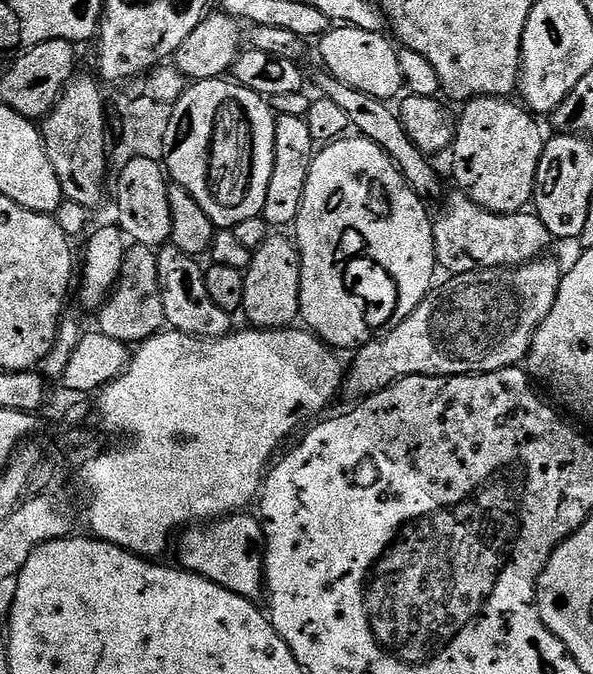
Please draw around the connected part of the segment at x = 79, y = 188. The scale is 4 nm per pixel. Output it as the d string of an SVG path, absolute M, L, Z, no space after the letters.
M73 75L56 105L39 125L46 158L50 166L54 166L64 198L89 210L95 210L103 202L104 183L110 169L110 142L108 144L108 132L104 129L104 96L100 93L97 77L92 76Z

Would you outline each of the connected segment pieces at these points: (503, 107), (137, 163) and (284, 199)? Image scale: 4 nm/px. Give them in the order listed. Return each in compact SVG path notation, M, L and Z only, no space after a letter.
M477 96L463 105L464 113L455 121L455 140L450 147L452 176L461 193L487 212L518 212L533 203L538 162L544 153L546 135L535 115L519 103L499 96Z
M134 158L119 169L116 180L116 212L120 215L118 227L129 241L147 248L159 249L170 241L169 177L160 160Z
M276 116L276 125L274 126L274 174L270 174L270 187L266 190L266 206L262 213L264 220L268 223L269 229L284 230L284 227L295 225L302 198L306 194L306 178L310 174L312 157L318 151L318 142L310 138L310 126L306 126L302 116Z

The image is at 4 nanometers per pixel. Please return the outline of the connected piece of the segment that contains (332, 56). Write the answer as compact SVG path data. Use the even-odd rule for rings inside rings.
M351 26L329 27L318 40L320 56L324 59L323 67L331 76L338 78L338 82L354 86L354 90L362 90L362 94L370 94L370 98L395 101L405 91L405 86L402 69L398 66L397 45L386 37L384 32L371 32Z

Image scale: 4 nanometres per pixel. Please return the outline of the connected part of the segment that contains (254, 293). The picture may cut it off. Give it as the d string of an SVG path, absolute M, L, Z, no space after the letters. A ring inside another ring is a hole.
M284 234L269 235L268 241L252 254L250 266L244 272L246 298L242 316L251 327L261 330L286 328L297 323L300 315L300 254L296 245Z

